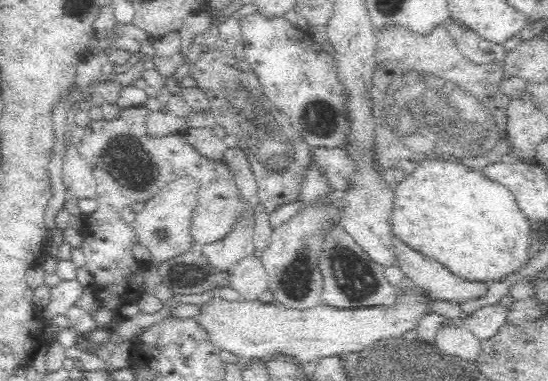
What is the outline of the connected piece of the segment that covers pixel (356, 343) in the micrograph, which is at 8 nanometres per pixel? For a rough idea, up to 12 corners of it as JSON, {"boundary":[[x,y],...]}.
{"boundary":[[417,286],[391,305],[305,311],[199,304],[209,343],[239,357],[300,363],[401,338],[432,314]]}

